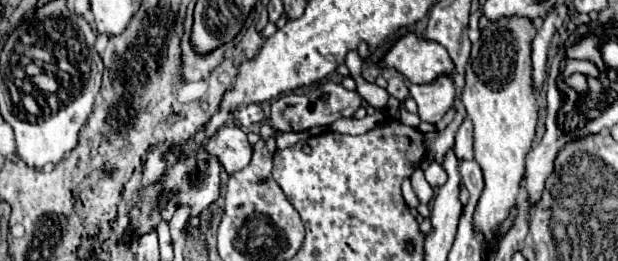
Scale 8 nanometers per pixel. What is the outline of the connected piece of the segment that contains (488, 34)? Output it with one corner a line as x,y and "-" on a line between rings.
503,16
495,22
489,20
487,28
481,30
481,46
471,48
471,58
465,68
465,88
461,94
463,106
467,106
467,114
475,126
475,160
479,162
485,178
485,190
479,198
475,210
475,228
485,234
489,242
493,238
493,228
503,222
509,214
509,208
515,206
515,198
519,192
519,182
525,170
525,156
531,148
537,128
537,98
533,90
533,66
531,66
531,44
537,34
533,22
525,16

